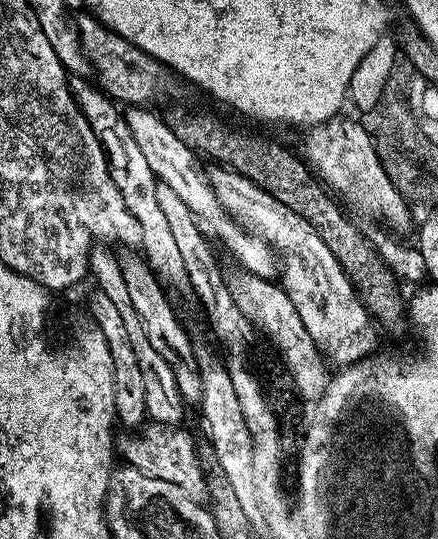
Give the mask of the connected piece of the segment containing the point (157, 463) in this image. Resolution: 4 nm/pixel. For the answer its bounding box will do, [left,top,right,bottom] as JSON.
[121,423,209,502]

